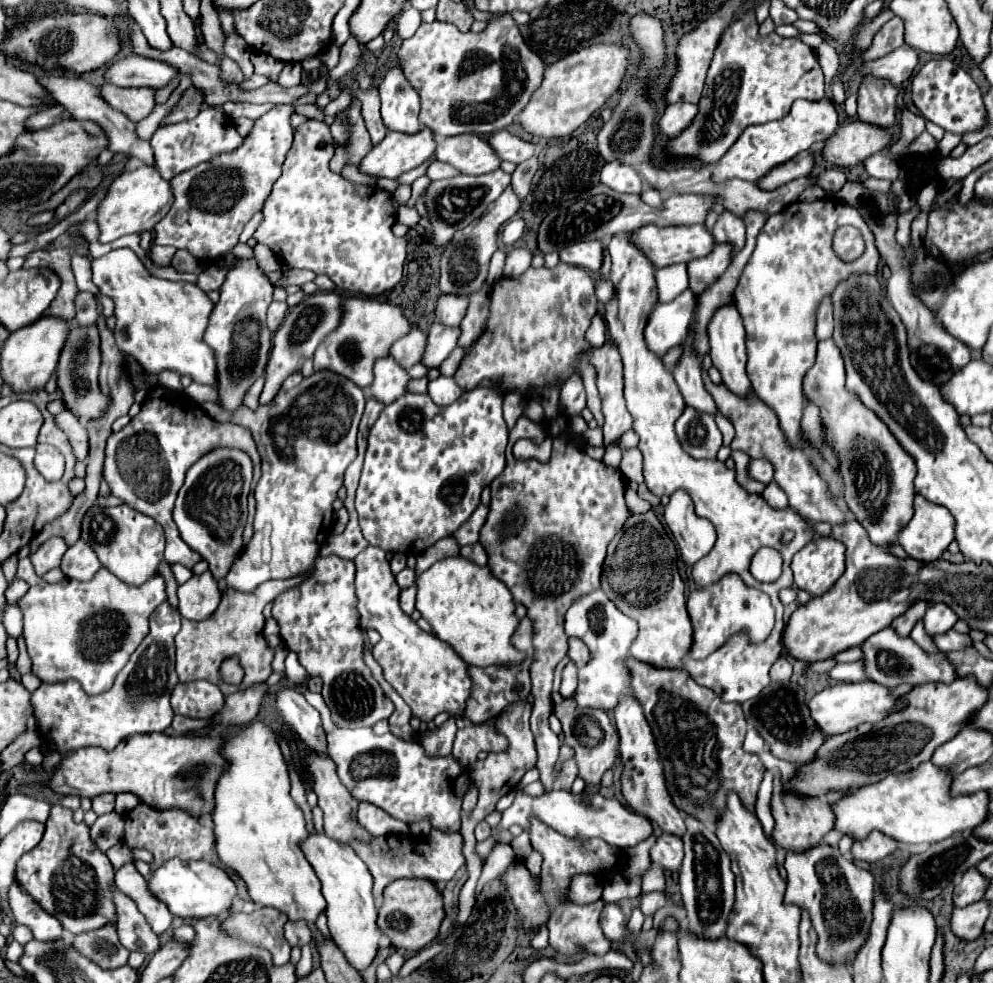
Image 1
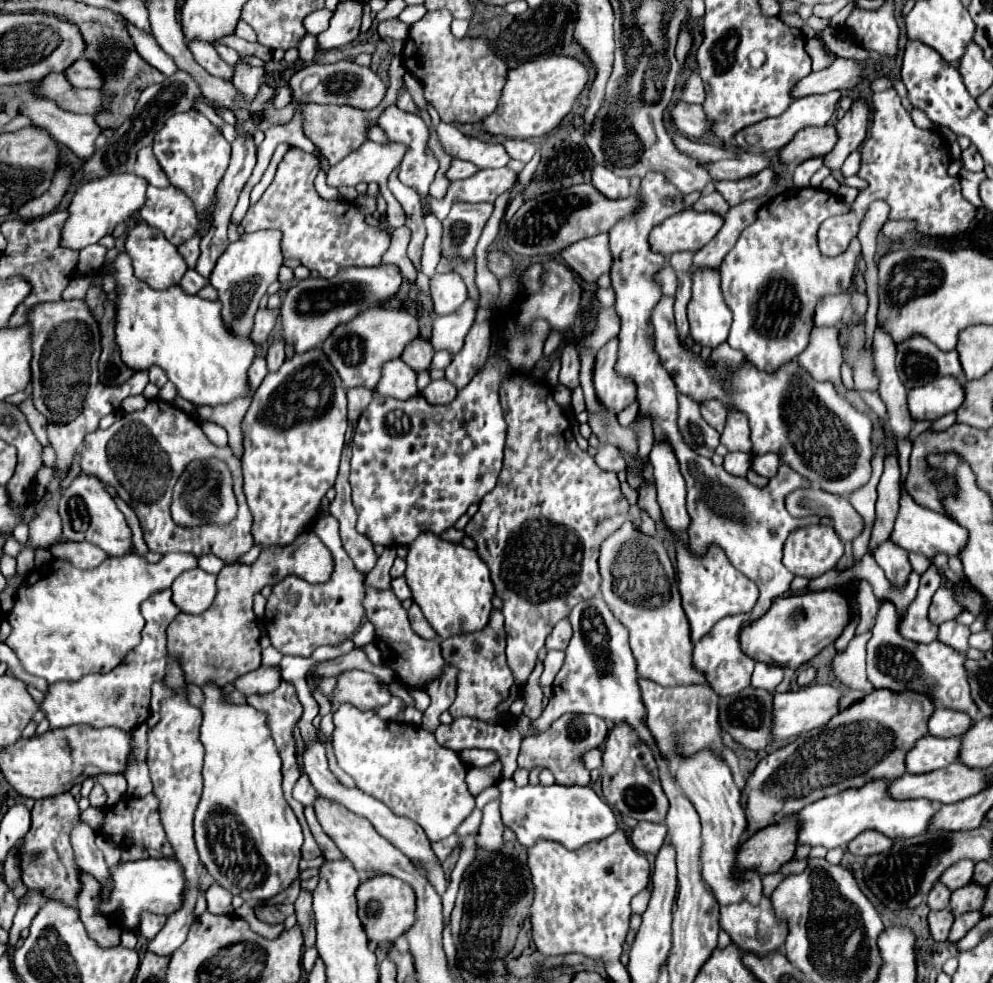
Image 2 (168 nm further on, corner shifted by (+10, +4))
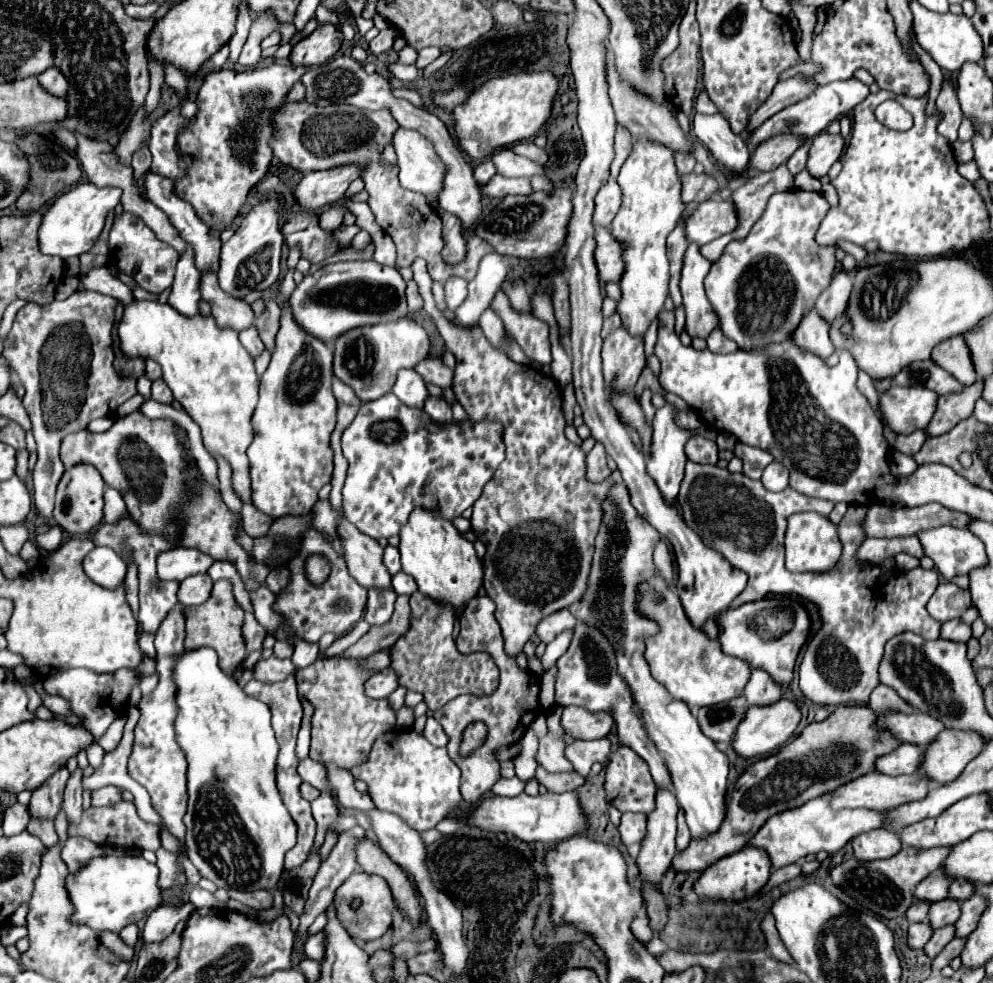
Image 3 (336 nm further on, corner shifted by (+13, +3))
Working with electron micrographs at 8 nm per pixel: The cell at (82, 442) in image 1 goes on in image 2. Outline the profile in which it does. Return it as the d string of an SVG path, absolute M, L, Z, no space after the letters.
M25 399L25 401L21 401L19 405L17 405L21 411L23 411L23 415L27 417L27 421L29 421L29 427L33 429L33 433L35 433L35 437L39 439L39 443L41 445L49 445L49 441L47 441L47 433L45 433L45 417L33 407L33 401L31 399Z

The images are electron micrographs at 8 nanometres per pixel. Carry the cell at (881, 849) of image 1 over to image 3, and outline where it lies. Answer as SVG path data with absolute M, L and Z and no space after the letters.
M878 828L872 832L864 832L852 840L854 856L858 860L882 860L894 856L902 846L896 840L894 832Z

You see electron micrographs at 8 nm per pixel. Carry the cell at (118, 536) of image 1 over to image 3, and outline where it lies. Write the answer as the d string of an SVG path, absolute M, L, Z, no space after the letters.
M78 464L64 472L58 492L56 492L56 508L54 508L54 522L74 534L74 536L90 536L104 520L104 480L96 468L90 464Z

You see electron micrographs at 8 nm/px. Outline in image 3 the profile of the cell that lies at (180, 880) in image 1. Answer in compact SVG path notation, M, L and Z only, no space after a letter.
M98 856L90 860L78 876L68 874L66 886L76 908L72 920L86 924L92 930L120 932L128 924L144 920L150 912L162 906L162 888L158 884L160 870L142 856Z

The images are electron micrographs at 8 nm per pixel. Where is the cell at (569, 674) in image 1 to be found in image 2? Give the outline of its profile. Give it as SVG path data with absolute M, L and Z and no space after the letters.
M547 651L547 657L543 661L545 669L541 673L541 679L539 679L539 685L545 687L545 685L551 685L555 675L559 673L559 667L563 665L563 659L565 659L565 653L563 651Z

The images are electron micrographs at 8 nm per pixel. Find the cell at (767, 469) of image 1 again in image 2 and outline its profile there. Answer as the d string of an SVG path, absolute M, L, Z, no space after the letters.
M775 453L755 455L755 457L753 457L753 469L755 469L759 475L767 477L767 479L775 477L775 475L777 475L777 469L779 469L779 455L775 455Z

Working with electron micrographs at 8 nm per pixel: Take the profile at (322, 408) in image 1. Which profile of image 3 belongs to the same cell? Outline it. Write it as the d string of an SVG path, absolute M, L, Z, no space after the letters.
M286 302L282 308L282 320L272 362L260 378L260 400L252 416L254 442L248 446L252 504L274 520L282 516L306 516L314 508L320 488L332 478L334 452L330 448L330 436L334 432L338 412L338 404L332 392L332 378L332 348L322 340L300 332L300 328L296 328L292 320L292 312Z

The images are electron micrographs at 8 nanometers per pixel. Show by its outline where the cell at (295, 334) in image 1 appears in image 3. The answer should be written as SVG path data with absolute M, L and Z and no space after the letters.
M374 260L326 264L296 286L290 296L290 308L296 324L314 338L334 342L348 328L392 322L408 314L404 298L406 282L396 268L382 266Z

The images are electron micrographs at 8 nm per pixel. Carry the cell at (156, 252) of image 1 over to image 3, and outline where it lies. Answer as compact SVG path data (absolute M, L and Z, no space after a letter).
M128 212L116 216L108 242L110 242L110 258L116 260L118 268L124 274L128 274L132 280L136 280L136 284L142 286L144 290L152 294L160 294L172 284L178 252L170 244L164 244L162 240L158 240L156 234L138 216Z

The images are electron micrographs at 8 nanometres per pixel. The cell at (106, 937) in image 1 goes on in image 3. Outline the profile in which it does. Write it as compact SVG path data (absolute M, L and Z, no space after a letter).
M80 836L68 838L66 846L62 848L62 860L72 874L76 874L84 864L88 864L98 854L100 854L100 848L96 844L92 844L90 840L80 838Z

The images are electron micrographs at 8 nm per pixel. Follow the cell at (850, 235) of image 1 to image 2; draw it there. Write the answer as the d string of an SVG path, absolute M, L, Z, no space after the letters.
M893 89L873 93L871 113L871 135L861 145L861 169L857 173L857 177L867 181L867 187L859 191L847 215L831 217L819 227L821 253L829 257L843 253L849 241L857 237L859 223L873 201L885 201L891 207L891 221L913 221L915 231L923 237L949 239L961 235L975 219L977 207L961 195L959 177L947 173L951 155L943 135L915 127L911 113L901 105L901 99Z

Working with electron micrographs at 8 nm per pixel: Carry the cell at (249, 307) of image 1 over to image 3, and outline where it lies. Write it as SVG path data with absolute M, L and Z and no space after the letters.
M268 200L260 206L254 206L248 216L242 220L234 236L222 244L220 250L220 268L218 282L220 288L238 300L244 300L246 294L256 290L256 284L274 284L280 276L280 254L282 254L282 234L280 234L280 208L276 200Z

